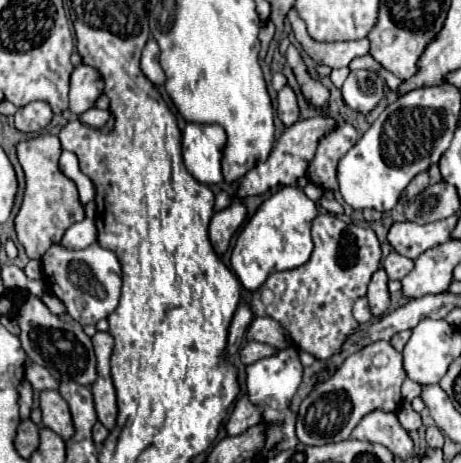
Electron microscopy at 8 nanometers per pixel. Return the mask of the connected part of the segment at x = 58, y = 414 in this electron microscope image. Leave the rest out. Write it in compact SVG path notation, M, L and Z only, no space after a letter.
M43 390L39 400L41 400L41 412L43 412L43 426L57 432L63 440L69 440L75 434L75 428L73 428L67 402L61 398L57 390Z

